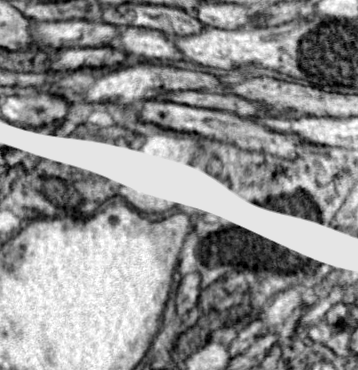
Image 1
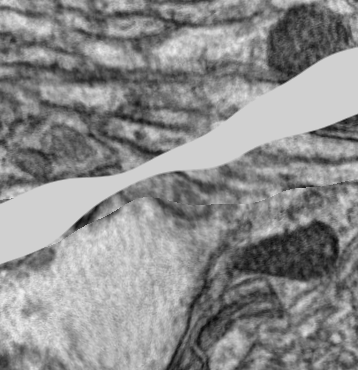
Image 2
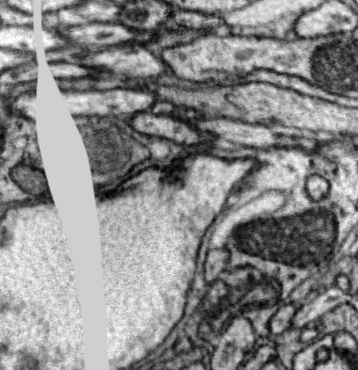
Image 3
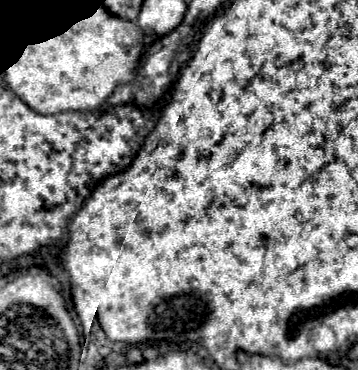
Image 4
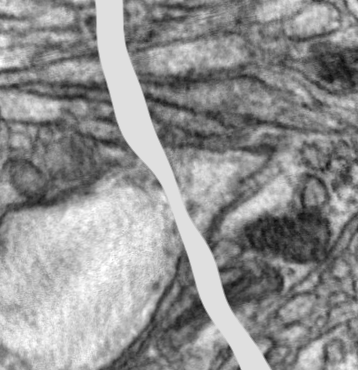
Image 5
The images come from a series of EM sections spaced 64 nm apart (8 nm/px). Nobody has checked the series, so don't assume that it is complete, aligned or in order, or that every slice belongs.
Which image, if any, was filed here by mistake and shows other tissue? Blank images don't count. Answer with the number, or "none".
4

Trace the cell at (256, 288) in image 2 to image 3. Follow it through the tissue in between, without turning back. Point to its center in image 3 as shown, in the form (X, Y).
(237, 279)

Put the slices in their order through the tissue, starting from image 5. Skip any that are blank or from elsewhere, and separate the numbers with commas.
5, 3, 2, 1

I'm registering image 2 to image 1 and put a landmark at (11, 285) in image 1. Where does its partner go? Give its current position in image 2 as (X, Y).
(38, 280)

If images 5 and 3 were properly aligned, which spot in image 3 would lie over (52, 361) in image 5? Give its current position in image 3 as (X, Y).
(60, 357)

